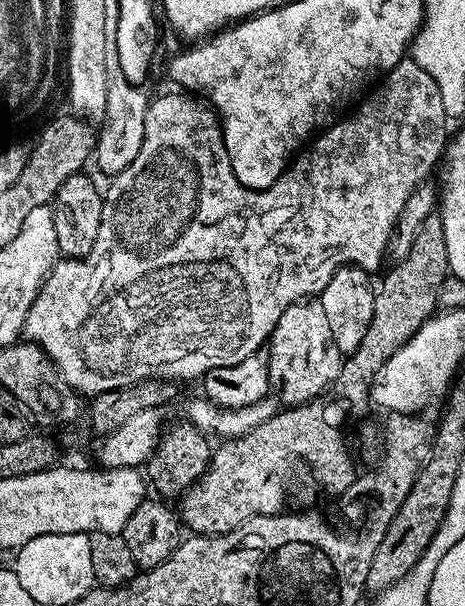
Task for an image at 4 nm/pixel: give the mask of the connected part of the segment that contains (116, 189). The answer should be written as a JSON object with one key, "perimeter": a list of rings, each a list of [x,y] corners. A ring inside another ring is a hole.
{"perimeter":[[[406,59],[400,61],[373,91],[346,121],[341,119],[330,124],[292,162],[291,167],[282,173],[281,178],[266,189],[249,189],[239,183],[239,179],[235,179],[235,171],[227,155],[225,137],[221,133],[221,122],[216,112],[204,100],[181,91],[173,91],[177,93],[169,93],[166,97],[154,96],[149,103],[143,131],[143,147],[139,147],[139,155],[135,155],[131,167],[110,180],[113,182],[110,183],[109,190],[104,190],[103,211],[95,247],[91,247],[86,257],[58,260],[49,270],[41,284],[41,290],[37,292],[35,303],[31,303],[31,311],[27,311],[24,336],[52,359],[61,378],[79,395],[96,395],[103,391],[122,389],[152,377],[184,383],[192,377],[204,378],[205,373],[215,367],[231,367],[262,352],[263,346],[273,336],[283,311],[287,311],[287,307],[297,301],[316,298],[331,283],[338,269],[346,265],[356,265],[366,271],[374,271],[373,269],[380,267],[385,253],[387,257],[397,220],[407,199],[411,199],[411,195],[420,185],[426,184],[428,177],[425,176],[432,171],[436,161],[438,164],[442,160],[447,144],[447,118],[443,111],[443,95],[439,95],[435,79],[431,79],[431,75],[427,75],[427,71],[419,67],[419,63]]]}

